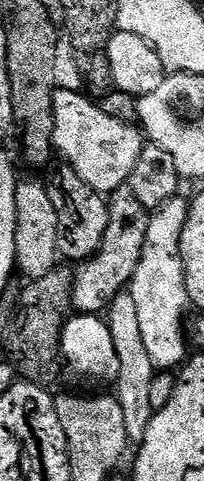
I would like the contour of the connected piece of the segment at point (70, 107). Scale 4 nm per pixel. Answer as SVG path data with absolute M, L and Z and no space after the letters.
M59 88L54 96L55 130L53 149L91 188L103 196L113 195L129 183L144 149L144 134L135 123L108 116L97 101L74 90Z

